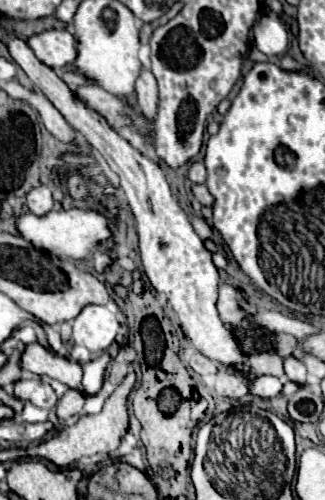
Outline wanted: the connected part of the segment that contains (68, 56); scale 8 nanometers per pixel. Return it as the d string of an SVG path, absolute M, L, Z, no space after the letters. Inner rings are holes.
M46 30L24 40L36 58L50 68L64 68L76 58L76 42L68 30Z

